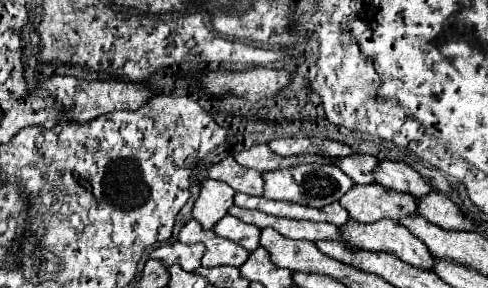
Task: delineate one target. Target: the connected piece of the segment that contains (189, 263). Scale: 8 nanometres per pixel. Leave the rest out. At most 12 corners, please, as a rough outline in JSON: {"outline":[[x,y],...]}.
{"outline":[[161,245],[149,257],[167,267],[195,271],[201,265],[203,245]]}

